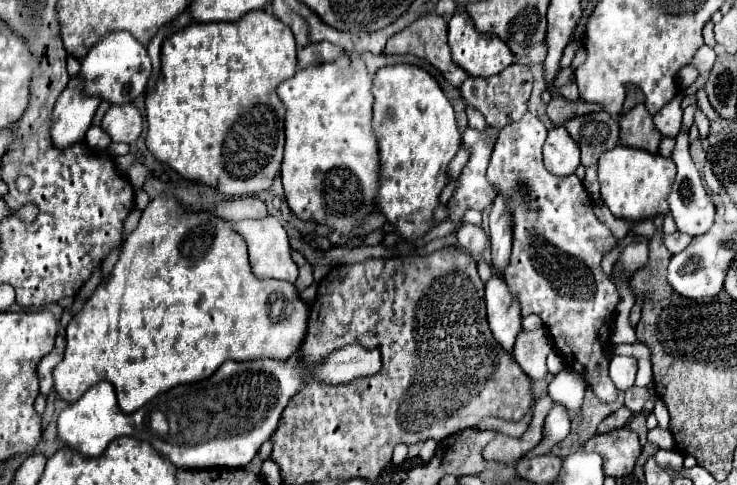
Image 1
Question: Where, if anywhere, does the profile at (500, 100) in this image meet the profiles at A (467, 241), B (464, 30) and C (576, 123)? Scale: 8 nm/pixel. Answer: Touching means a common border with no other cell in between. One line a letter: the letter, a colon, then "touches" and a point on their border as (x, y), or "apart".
A: apart
B: touches (491, 75)
C: apart

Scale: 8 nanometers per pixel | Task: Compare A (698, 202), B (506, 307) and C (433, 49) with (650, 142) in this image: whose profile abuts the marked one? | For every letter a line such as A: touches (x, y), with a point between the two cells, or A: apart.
A: apart
B: apart
C: apart

